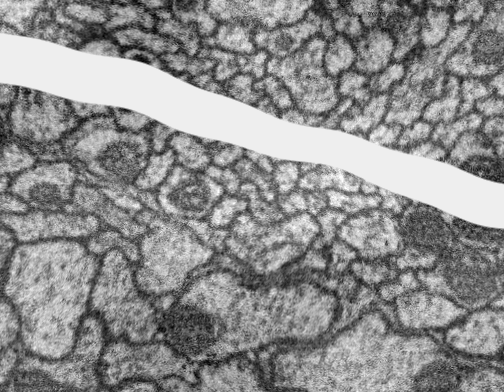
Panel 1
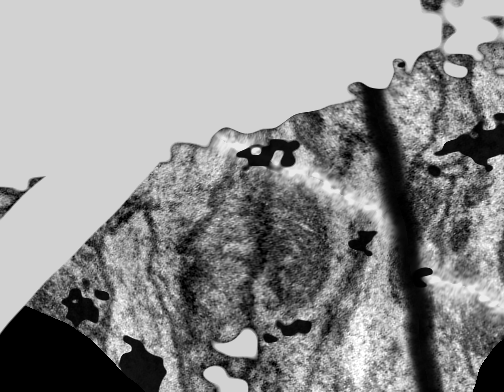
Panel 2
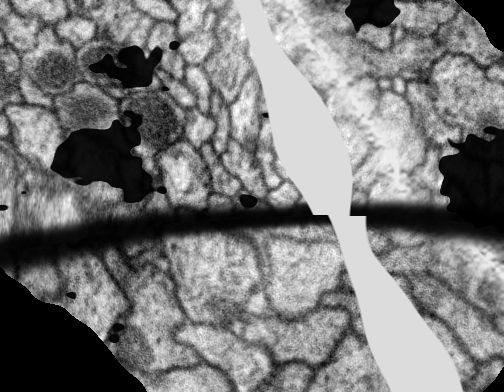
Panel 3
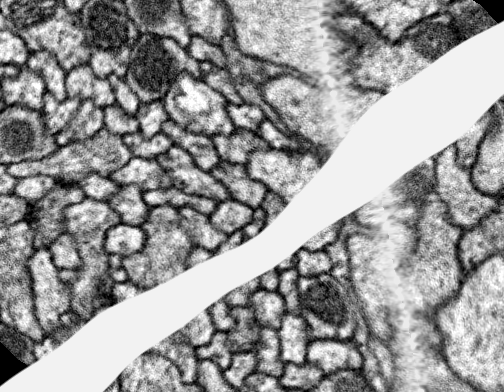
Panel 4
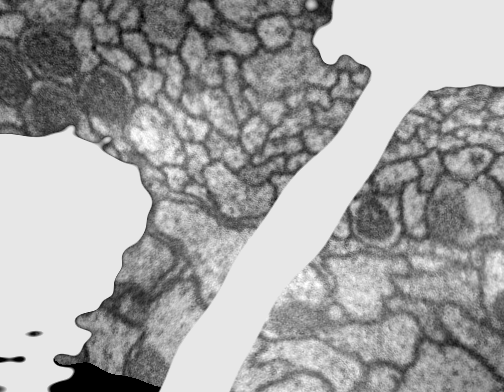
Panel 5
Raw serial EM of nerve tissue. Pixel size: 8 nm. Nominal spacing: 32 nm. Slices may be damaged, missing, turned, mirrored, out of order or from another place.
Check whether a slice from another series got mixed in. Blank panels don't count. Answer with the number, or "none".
2

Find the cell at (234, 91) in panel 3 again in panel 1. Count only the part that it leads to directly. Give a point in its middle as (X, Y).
(423, 83)

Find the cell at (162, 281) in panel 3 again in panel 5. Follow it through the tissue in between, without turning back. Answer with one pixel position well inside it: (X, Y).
(158, 358)

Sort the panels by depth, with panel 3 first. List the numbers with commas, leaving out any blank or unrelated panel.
3, 4, 5, 1

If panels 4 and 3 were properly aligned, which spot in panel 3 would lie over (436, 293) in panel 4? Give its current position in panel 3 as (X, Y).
(334, 339)

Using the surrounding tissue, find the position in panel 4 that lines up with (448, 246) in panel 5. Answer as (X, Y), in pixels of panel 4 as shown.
(376, 391)

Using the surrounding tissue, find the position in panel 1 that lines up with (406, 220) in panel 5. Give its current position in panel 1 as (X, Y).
(158, 179)

